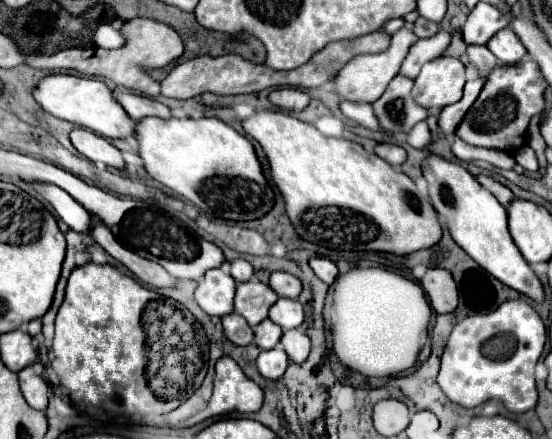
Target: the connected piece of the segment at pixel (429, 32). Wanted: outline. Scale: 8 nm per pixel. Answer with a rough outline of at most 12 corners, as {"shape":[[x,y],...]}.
{"shape":[[424,17],[414,23],[418,37],[430,37],[438,32],[438,25]]}

